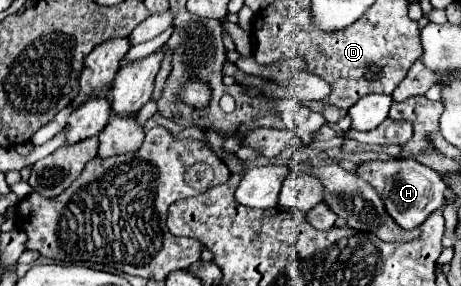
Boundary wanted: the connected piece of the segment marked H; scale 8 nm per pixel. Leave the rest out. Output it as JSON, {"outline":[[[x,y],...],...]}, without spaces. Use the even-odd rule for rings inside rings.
{"outline":[[[402,158],[402,160],[372,160],[372,162],[362,162],[358,164],[356,172],[358,178],[368,182],[378,196],[384,202],[386,214],[404,230],[414,230],[418,228],[434,210],[438,210],[444,204],[444,194],[442,194],[442,180],[438,178],[438,172],[422,166],[420,162],[412,158]]]}

